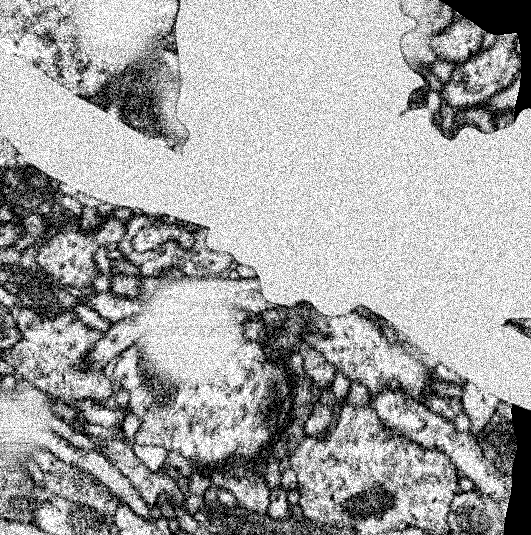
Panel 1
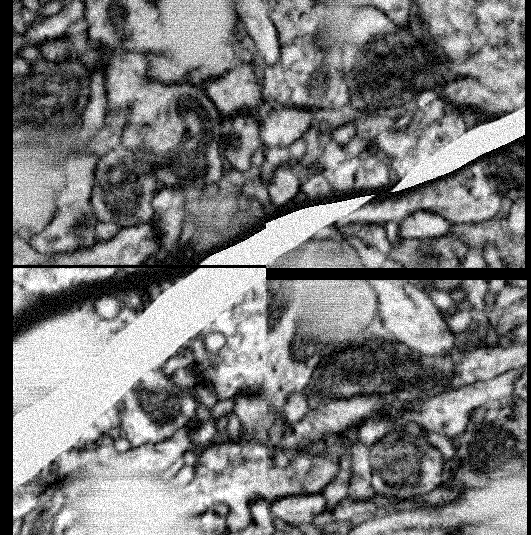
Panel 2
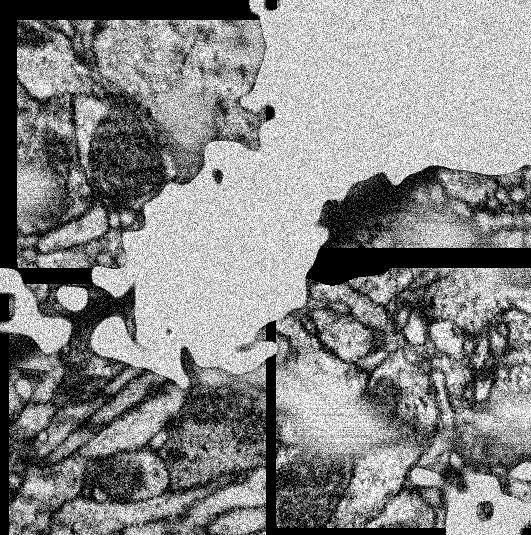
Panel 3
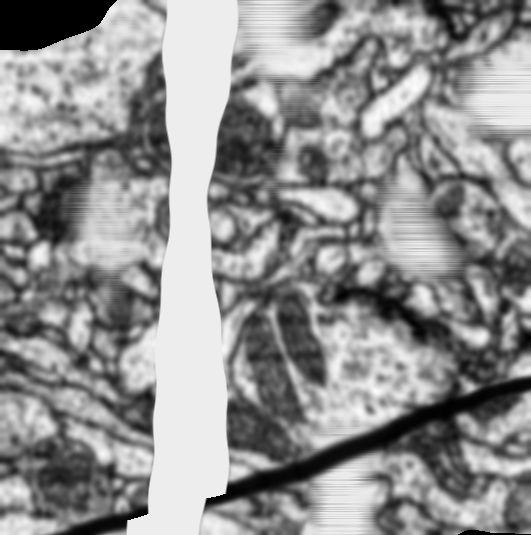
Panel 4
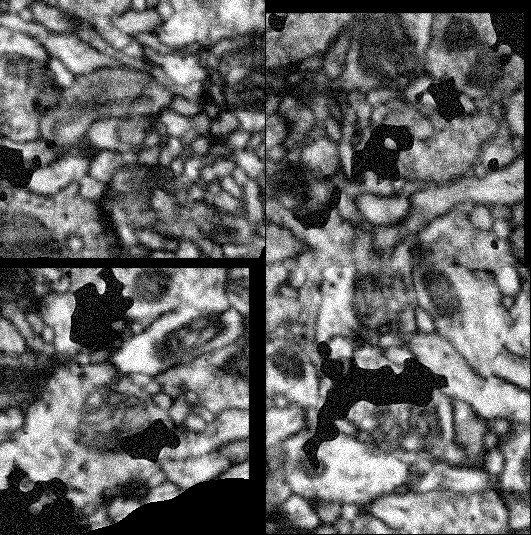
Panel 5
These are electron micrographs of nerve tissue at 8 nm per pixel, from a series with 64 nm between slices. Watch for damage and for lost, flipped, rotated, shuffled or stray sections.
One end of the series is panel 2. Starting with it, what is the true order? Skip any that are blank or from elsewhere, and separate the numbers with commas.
2, 4, 3, 1, 5

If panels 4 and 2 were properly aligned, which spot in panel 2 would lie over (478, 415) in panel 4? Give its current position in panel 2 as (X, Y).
(163, 413)

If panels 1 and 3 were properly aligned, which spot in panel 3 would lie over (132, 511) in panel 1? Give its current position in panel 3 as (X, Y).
(60, 463)

